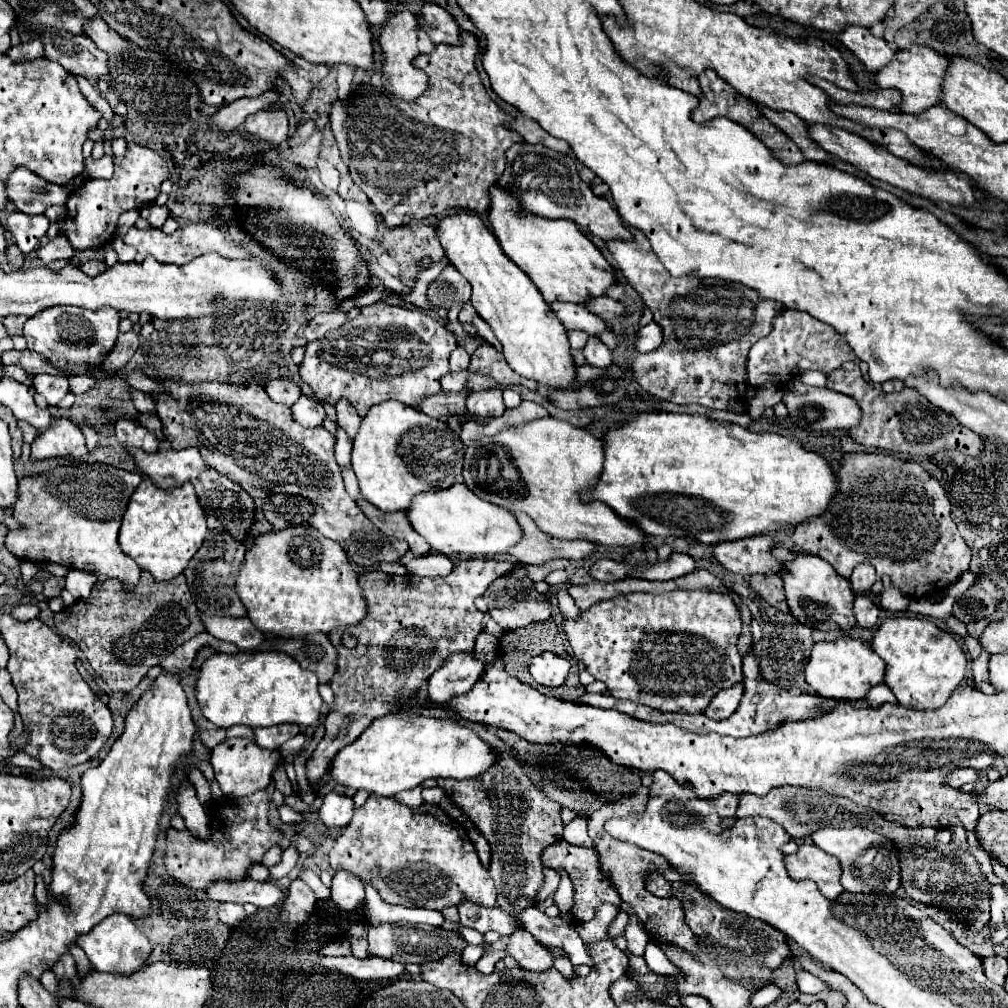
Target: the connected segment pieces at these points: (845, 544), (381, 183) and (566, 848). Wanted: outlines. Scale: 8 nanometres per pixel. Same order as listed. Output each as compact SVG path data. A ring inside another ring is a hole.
M844 453L836 479L838 489L834 501L830 501L830 507L818 519L810 519L810 523L796 527L792 541L800 551L822 557L846 579L858 563L872 563L878 575L872 587L872 597L880 595L884 575L888 575L892 585L906 597L924 599L942 595L948 585L958 581L960 573L968 569L972 551L950 517L950 501L946 491L928 471L922 469L920 463L904 461L886 453Z
M460 31L460 45L436 45L436 49L426 55L426 53L420 53L414 57L414 65L418 69L422 69L426 75L428 75L428 89L422 93L422 97L414 99L414 103L406 103L406 101L400 101L396 99L394 95L390 95L390 91L382 89L382 87L372 87L372 85L360 85L356 87L346 99L338 99L338 103L334 103L334 107L330 109L330 129L336 137L336 143L338 143L338 149L340 149L340 157L342 161L346 163L346 167L350 169L350 175L352 175L352 181L368 195L368 199L374 203L376 207L376 213L384 219L384 225L386 227L398 227L398 225L404 225L404 223L410 223L414 219L426 219L426 217L438 217L442 215L446 209L472 209L476 213L486 213L488 211L488 205L490 205L490 197L488 197L488 187L492 183L496 183L504 171L504 165L506 165L506 149L512 145L512 143L520 143L522 137L504 127L506 123L510 123L510 115L504 113L492 99L490 95L486 93L482 81L480 81L480 75L476 71L476 53L478 53L478 39L474 35L470 35L468 31Z
M560 841L560 843L554 843L544 849L544 865L552 867L552 869L566 869L568 871L572 885L574 885L572 913L574 913L576 921L590 921L594 917L596 905L600 905L604 901L614 903L614 887L612 887L610 879L600 871L598 853L594 849L584 849L584 847L576 847L566 841Z

